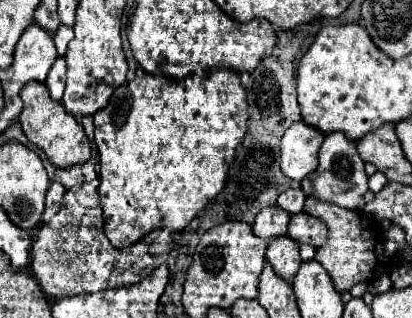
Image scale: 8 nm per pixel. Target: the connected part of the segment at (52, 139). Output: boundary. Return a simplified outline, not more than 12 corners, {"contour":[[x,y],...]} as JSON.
{"contour":[[44,82],[22,88],[26,138],[58,168],[84,164],[82,124]]}

